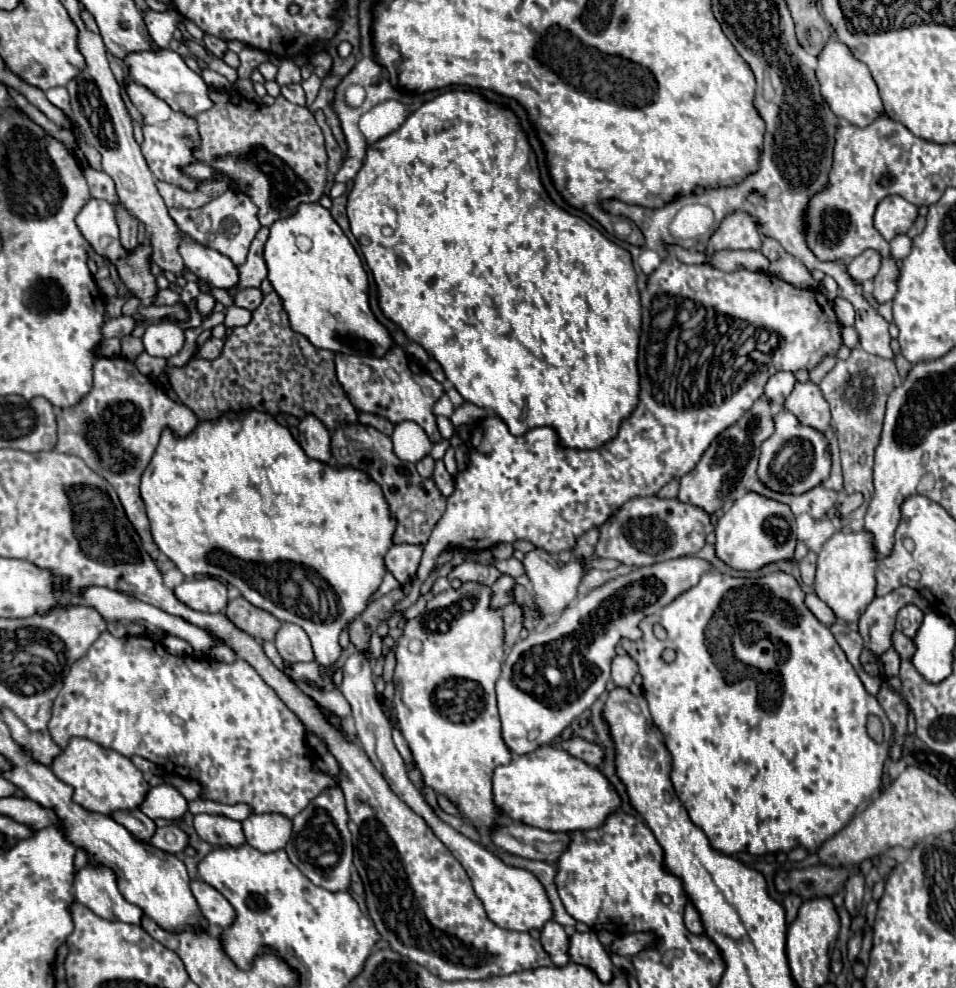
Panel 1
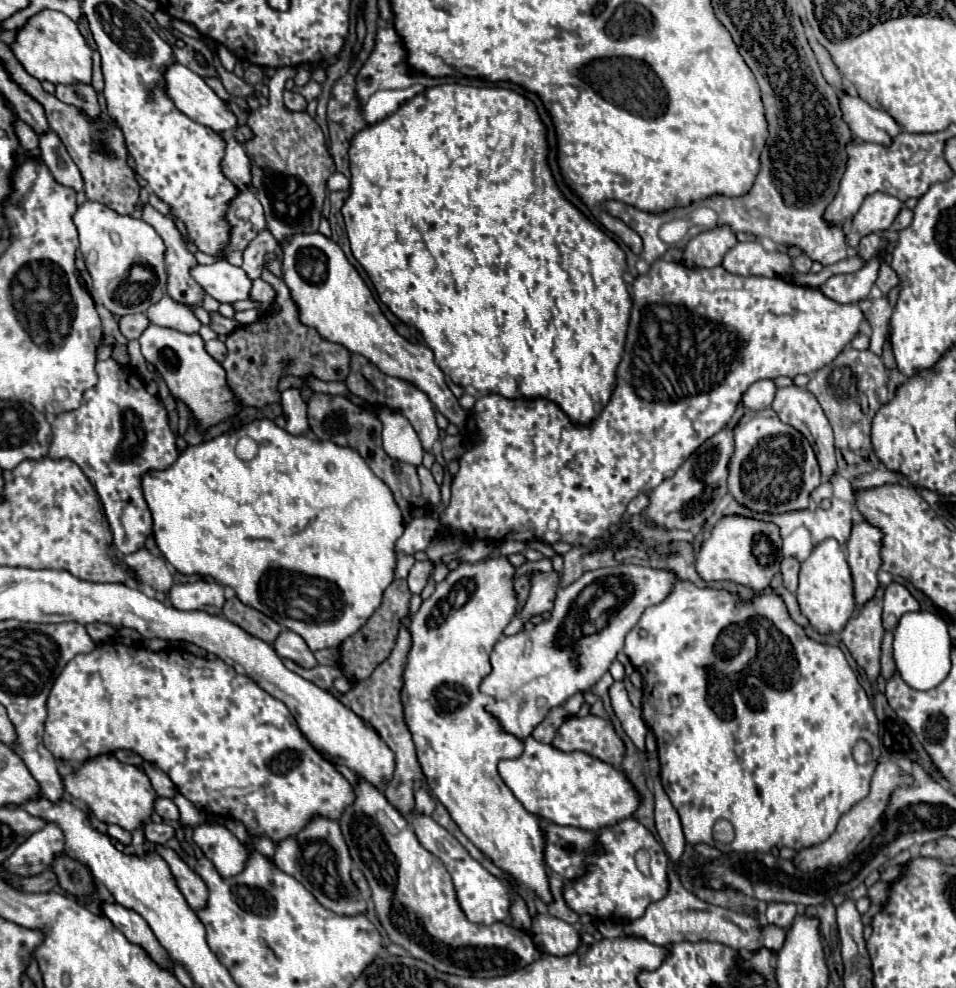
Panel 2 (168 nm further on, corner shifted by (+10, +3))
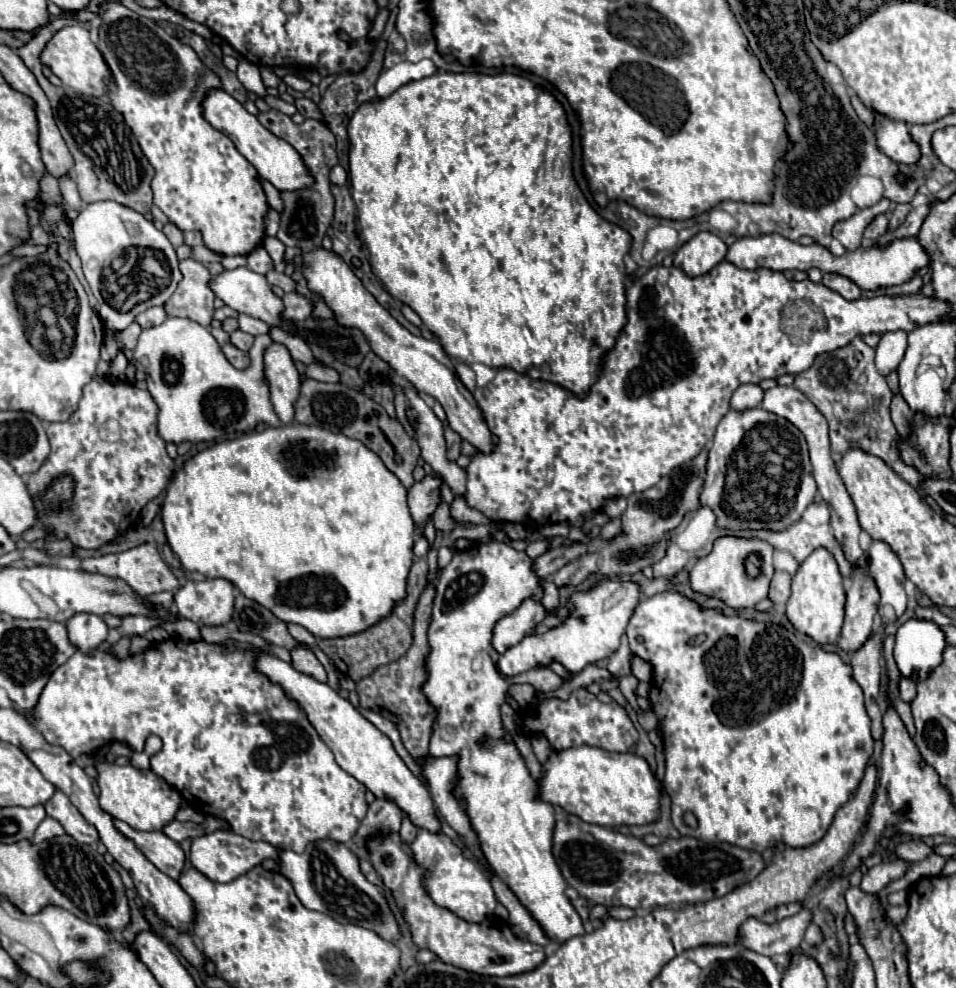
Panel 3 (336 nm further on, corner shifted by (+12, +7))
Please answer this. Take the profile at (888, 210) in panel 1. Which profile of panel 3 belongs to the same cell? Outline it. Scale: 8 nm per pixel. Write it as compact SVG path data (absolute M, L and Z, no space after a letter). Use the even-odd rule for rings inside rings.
M882 198L878 204L874 204L874 206L870 206L870 208L864 208L864 210L858 210L852 218L838 222L838 224L834 226L834 230L832 230L832 236L834 236L846 250L856 250L856 248L860 248L864 228L866 228L878 214L886 214L888 210L890 210L890 200L888 200L888 198Z

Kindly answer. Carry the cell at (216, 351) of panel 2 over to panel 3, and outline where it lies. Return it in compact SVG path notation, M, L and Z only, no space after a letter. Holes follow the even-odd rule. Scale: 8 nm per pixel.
M224 344L224 346L222 346L222 352L224 352L226 360L228 360L234 368L238 368L238 370L242 370L242 368L246 368L246 366L250 364L248 354L242 352L242 350L238 350L238 348L232 346L232 344Z

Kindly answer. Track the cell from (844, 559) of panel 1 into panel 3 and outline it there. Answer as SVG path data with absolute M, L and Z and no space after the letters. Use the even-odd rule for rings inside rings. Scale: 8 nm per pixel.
M826 548L814 550L798 568L792 578L792 594L788 598L786 616L802 634L808 634L818 644L832 644L838 640L844 622L844 602L846 592L842 584L842 574L834 556Z

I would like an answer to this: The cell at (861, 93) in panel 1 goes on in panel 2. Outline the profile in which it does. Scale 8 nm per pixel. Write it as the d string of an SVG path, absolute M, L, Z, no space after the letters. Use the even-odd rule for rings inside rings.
M842 94L840 104L844 110L844 120L848 122L854 136L862 142L872 142L880 146L890 146L892 138L900 134L900 124L884 110L868 106L862 98L852 94Z

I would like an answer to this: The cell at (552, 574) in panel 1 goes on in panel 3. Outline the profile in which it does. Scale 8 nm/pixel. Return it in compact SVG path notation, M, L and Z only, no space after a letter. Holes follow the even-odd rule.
M526 598L518 606L518 610L504 616L496 624L492 646L502 654L506 648L518 644L528 632L532 632L544 620L544 616L546 616L546 608L542 606L542 602L534 598Z

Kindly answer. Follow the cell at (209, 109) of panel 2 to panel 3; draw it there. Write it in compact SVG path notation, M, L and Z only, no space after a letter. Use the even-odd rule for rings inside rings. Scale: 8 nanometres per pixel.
M210 88L206 92L206 98L202 100L202 116L216 130L226 134L234 142L238 152L258 170L258 174L262 178L266 178L268 182L272 182L278 190L298 190L298 188L312 184L312 176L304 168L300 154L288 142L284 142L284 140L276 138L272 132L268 132L256 120L256 116L248 114L244 110L244 106L238 100L234 100L230 94L226 94L222 88Z

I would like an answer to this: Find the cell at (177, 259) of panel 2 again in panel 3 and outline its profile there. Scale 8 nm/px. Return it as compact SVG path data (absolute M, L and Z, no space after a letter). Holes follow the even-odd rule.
M186 258L180 260L180 272L182 282L164 306L168 316L186 316L202 326L208 326L214 314L214 292L208 288L208 268L192 258Z

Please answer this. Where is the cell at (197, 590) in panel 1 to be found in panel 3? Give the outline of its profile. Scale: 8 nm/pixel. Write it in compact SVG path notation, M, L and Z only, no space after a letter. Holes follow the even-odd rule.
M188 580L176 594L174 604L186 620L200 626L220 626L232 618L234 586L228 580Z

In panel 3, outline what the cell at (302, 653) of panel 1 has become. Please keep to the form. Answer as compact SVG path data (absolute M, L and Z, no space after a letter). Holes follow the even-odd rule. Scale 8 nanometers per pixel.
M298 644L298 646L294 646L290 650L290 654L292 654L292 666L298 672L308 674L308 676L314 676L320 682L326 682L326 672L324 672L322 664L318 662L318 658L308 648L304 648L302 644Z

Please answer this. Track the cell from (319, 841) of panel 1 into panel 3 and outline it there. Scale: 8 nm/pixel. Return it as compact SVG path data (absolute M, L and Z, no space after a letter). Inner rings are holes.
M314 840L300 856L292 850L282 850L278 866L280 872L292 882L300 902L306 908L324 912L342 924L356 924L368 930L376 930L382 938L396 942L398 922L390 912L382 888L370 884L362 876L358 858L346 844L334 840Z

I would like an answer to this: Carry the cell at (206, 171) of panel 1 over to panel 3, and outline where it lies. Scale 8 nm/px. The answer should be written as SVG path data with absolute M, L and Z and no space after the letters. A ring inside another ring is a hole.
M258 176L258 182L262 184L262 190L264 190L264 194L266 194L266 202L268 202L268 206L270 206L270 208L274 208L274 210L278 210L278 212L282 212L280 192L278 192L270 182L266 182L262 176Z

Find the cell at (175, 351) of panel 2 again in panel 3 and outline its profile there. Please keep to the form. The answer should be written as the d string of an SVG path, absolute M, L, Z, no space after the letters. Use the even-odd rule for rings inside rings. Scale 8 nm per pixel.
M168 316L166 322L142 330L138 338L138 346L132 354L132 362L138 370L144 370L148 392L156 400L160 412L158 412L158 432L166 442L202 442L202 440L216 440L222 436L232 438L238 432L252 430L258 422L264 422L268 426L280 426L282 422L276 420L274 406L270 402L270 390L262 382L264 378L264 350L272 344L270 334L256 336L249 351L253 351L252 364L244 370L236 370L222 354L220 344L214 340L208 328L198 326L198 322L190 322L190 318L174 318Z

